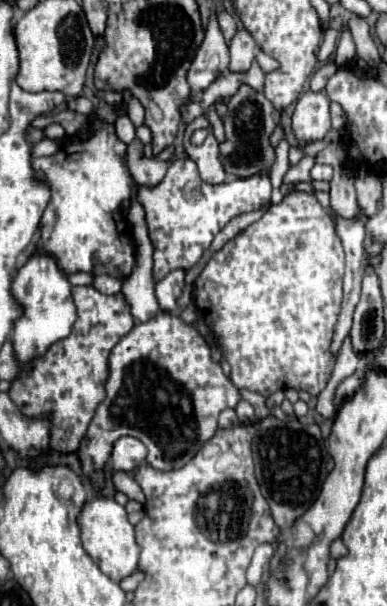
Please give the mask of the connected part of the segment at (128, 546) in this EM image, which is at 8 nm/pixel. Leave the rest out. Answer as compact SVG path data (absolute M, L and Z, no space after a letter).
M96 496L84 502L78 514L78 526L80 526L82 546L86 548L90 558L98 564L98 568L104 574L108 574L114 582L120 582L122 578L130 576L136 570L140 548L136 546L134 540L134 526L128 522L124 506L120 506L114 498Z

